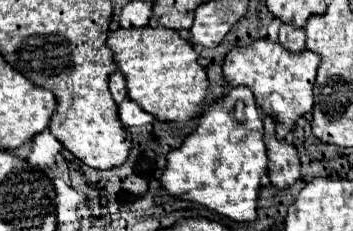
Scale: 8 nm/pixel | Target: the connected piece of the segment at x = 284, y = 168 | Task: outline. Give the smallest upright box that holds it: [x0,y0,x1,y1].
[264,114,300,188]

